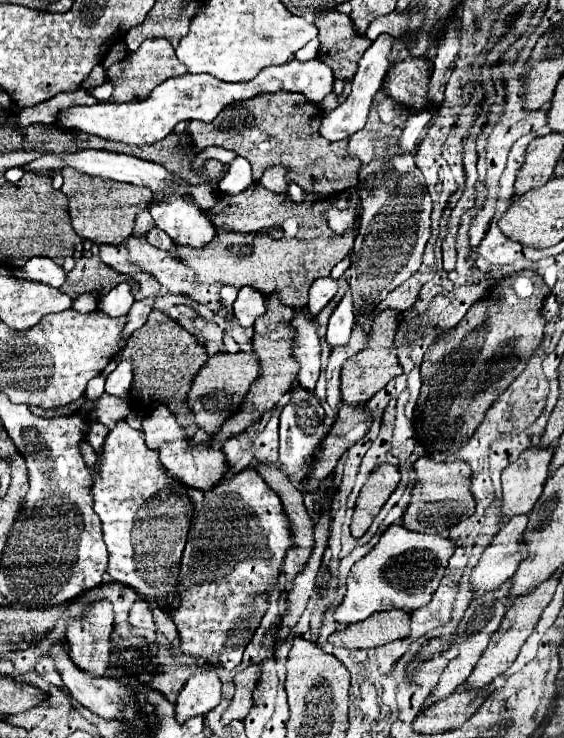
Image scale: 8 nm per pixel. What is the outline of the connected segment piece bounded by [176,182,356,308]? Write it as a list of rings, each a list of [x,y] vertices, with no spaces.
[[[260,182],[250,184],[246,190],[242,190],[236,196],[224,194],[216,196],[216,204],[206,212],[210,222],[216,228],[216,236],[210,244],[204,248],[192,248],[192,246],[176,246],[178,262],[192,268],[196,278],[194,284],[230,284],[236,288],[242,286],[252,286],[260,290],[264,296],[276,296],[282,300],[282,304],[290,308],[304,308],[308,304],[308,288],[316,278],[324,278],[330,274],[330,270],[352,250],[352,242],[356,236],[356,230],[346,232],[346,234],[336,234],[330,232],[326,220],[324,220],[324,210],[330,200],[336,200],[338,208],[346,206],[346,194],[338,196],[322,196],[316,192],[308,192],[306,200],[302,204],[296,204],[288,198],[288,194],[274,194],[268,192]]]

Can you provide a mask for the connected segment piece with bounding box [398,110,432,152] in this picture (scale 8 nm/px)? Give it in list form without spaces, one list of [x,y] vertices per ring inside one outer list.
[[[422,110],[422,112],[412,114],[408,118],[408,122],[406,122],[406,126],[404,126],[404,130],[402,130],[400,138],[398,138],[398,144],[400,144],[402,152],[412,152],[414,150],[418,138],[424,134],[430,120],[432,120],[432,114],[428,110]]]

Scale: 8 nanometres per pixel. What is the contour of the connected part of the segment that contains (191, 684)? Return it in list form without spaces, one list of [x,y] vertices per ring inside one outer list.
[[[212,668],[198,670],[190,676],[186,686],[178,694],[176,718],[184,722],[192,716],[198,716],[198,714],[202,716],[212,708],[216,708],[220,698],[222,698],[222,688],[220,688],[218,674]]]

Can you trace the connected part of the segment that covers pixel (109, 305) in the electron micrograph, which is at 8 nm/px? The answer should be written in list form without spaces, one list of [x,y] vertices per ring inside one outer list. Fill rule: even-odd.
[[[118,284],[98,302],[98,310],[102,310],[104,314],[108,314],[112,318],[120,318],[120,316],[126,316],[132,302],[134,302],[134,296],[130,294],[130,286]]]

